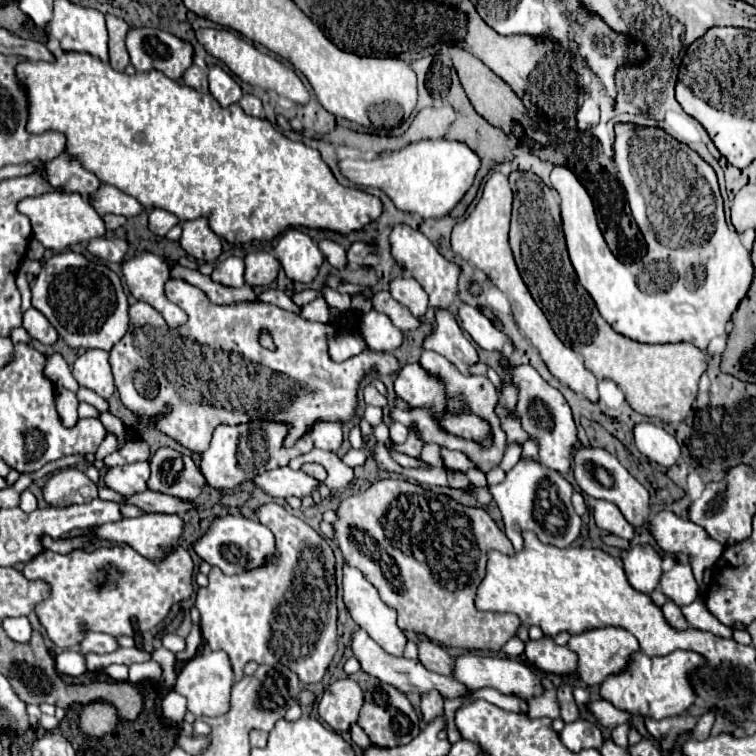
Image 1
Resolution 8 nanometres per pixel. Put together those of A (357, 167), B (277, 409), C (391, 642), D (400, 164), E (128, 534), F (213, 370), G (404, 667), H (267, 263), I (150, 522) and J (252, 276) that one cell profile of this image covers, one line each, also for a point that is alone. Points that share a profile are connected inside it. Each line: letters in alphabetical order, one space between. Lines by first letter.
A D
B F
C
E I
G
H J

